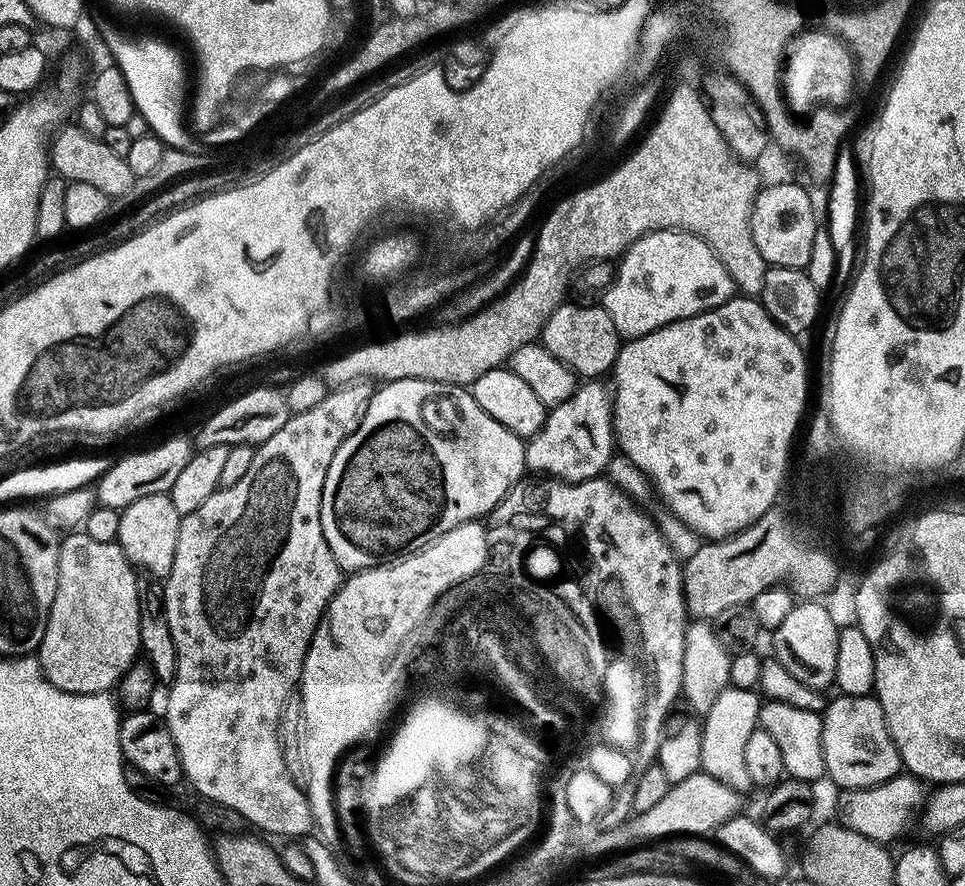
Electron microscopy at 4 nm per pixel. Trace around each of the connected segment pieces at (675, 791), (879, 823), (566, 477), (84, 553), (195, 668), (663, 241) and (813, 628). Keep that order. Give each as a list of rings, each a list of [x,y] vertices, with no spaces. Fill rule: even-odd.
[[[701,770],[671,785],[666,798],[662,798],[662,802],[658,802],[653,809],[633,815],[628,832],[641,840],[671,838],[677,834],[712,834],[728,819],[741,815],[740,800],[741,793]]]
[[[897,774],[869,788],[843,789],[836,800],[835,819],[850,830],[858,830],[858,834],[866,834],[866,838],[891,845],[891,840],[898,839],[917,819],[926,800],[923,787],[925,785],[911,774]]]
[[[596,378],[589,379],[566,402],[550,409],[538,434],[531,436],[524,446],[524,466],[529,473],[577,484],[607,469],[614,455],[616,434],[612,431],[613,393],[605,384]]]
[[[72,530],[60,541],[60,557],[58,558],[58,590],[54,594],[54,606],[48,612],[48,621],[44,637],[38,649],[40,669],[44,671],[44,677],[51,684],[58,686],[58,690],[66,690],[70,694],[94,694],[99,692],[112,692],[119,685],[120,680],[133,664],[137,663],[141,655],[140,647],[140,599],[138,598],[138,586],[136,581],[138,572],[130,563],[128,556],[120,549],[119,543],[97,542],[90,538],[83,530]]]
[[[368,382],[343,384],[340,388],[331,389],[322,398],[322,402],[318,402],[305,413],[289,415],[286,426],[282,426],[278,434],[274,434],[266,443],[256,448],[254,462],[250,462],[250,470],[246,470],[245,476],[240,481],[234,482],[234,486],[229,488],[217,488],[214,494],[210,494],[210,498],[206,498],[206,502],[202,502],[202,506],[198,506],[198,510],[180,517],[178,546],[174,546],[174,566],[162,584],[163,614],[170,634],[174,638],[174,646],[178,654],[178,670],[174,674],[174,682],[167,689],[168,705],[162,711],[162,717],[174,740],[174,746],[177,747],[183,779],[192,783],[192,788],[198,795],[213,800],[220,808],[229,808],[240,817],[245,825],[253,824],[254,827],[261,828],[261,830],[256,829],[261,833],[269,832],[269,834],[264,833],[269,837],[304,838],[311,833],[308,831],[313,831],[314,828],[312,811],[308,805],[305,789],[301,785],[300,788],[296,785],[296,780],[288,773],[288,764],[284,761],[284,748],[280,745],[282,743],[280,715],[284,709],[284,703],[297,691],[300,675],[306,662],[306,650],[310,646],[314,630],[342,583],[340,564],[334,558],[326,542],[326,534],[322,534],[320,507],[322,506],[322,486],[326,482],[326,470],[330,470],[330,462],[338,446],[342,446],[342,442],[346,442],[346,438],[354,434],[354,430],[360,425],[364,410],[368,407],[369,400],[372,399],[373,391],[373,385]]]
[[[667,228],[661,232],[651,232],[638,238],[619,257],[614,268],[612,285],[602,293],[602,307],[608,311],[614,326],[621,337],[635,338],[645,336],[675,320],[685,320],[708,312],[712,308],[722,306],[733,299],[734,285],[726,266],[716,256],[711,246],[693,232],[682,232],[675,228]]]
[[[796,602],[793,603],[790,614],[782,621],[782,626],[778,626],[772,633],[772,648],[774,658],[778,663],[786,668],[806,687],[819,690],[826,689],[827,684],[831,685],[835,681],[834,666],[838,666],[838,634],[840,628],[836,620],[820,605],[820,602]]]

